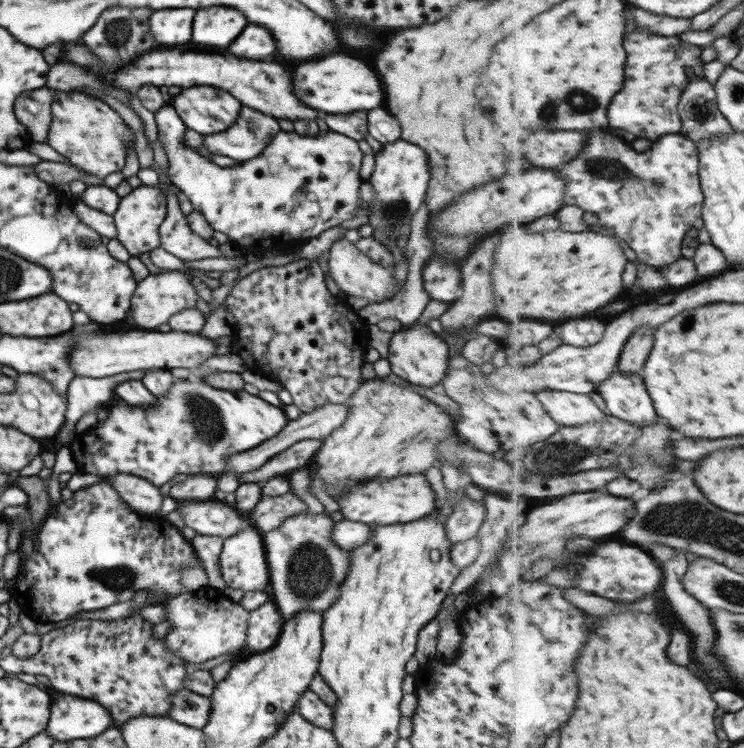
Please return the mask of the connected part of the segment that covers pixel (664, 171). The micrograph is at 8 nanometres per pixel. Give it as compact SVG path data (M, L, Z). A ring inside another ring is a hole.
M598 129L590 134L590 142L582 157L556 169L560 174L564 172L568 185L572 186L572 190L568 190L566 194L566 205L578 205L588 212L596 213L601 225L613 229L625 239L644 264L658 268L660 264L670 266L685 258L684 240L689 232L694 228L702 230L707 226L703 218L706 196L702 186L702 155L698 143L684 133L668 134L654 141L652 150L642 154L636 152L628 142L624 142L623 138L596 130Z

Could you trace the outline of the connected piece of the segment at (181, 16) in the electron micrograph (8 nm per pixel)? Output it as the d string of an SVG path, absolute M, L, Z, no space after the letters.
M156 10L150 16L150 32L158 44L186 44L192 36L192 18L196 10Z

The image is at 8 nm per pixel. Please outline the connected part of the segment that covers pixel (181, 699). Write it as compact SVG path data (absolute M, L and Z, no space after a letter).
M184 688L173 697L169 717L180 724L202 730L202 727L208 724L209 712L211 701L208 697L199 696L192 690Z

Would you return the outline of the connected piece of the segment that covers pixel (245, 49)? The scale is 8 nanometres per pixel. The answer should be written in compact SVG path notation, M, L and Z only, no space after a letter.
M248 26L226 50L228 54L232 52L232 56L236 58L246 58L246 60L264 60L270 54L276 52L276 44L274 38L270 38L270 34L266 34L264 28L260 26Z

